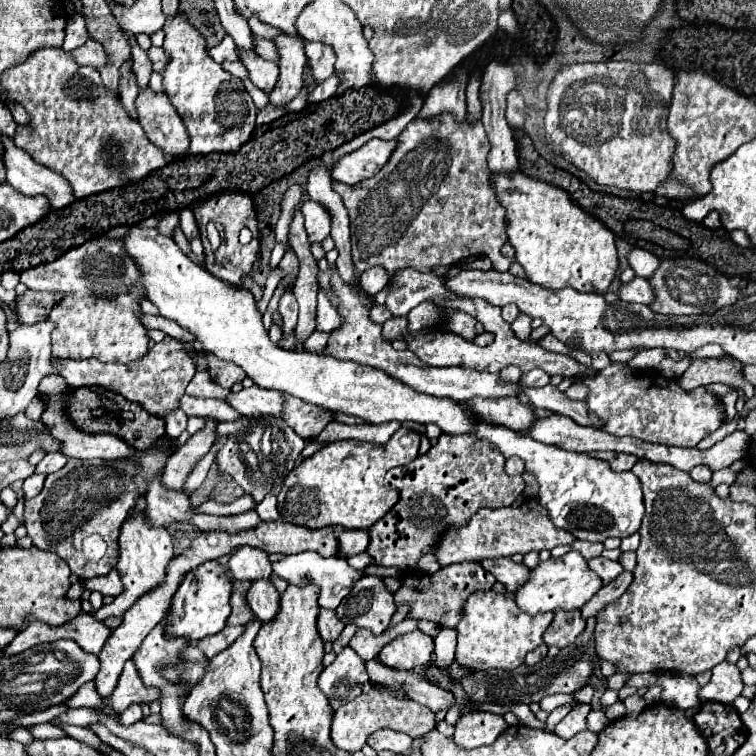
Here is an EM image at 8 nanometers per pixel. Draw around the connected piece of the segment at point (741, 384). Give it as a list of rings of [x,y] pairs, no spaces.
[[[729,355],[725,359],[693,359],[689,369],[679,377],[677,383],[683,391],[693,391],[709,383],[737,385],[739,391],[743,391],[743,395],[751,399],[755,391],[753,385],[741,375],[741,367],[743,365],[739,361],[733,361],[733,357]]]

